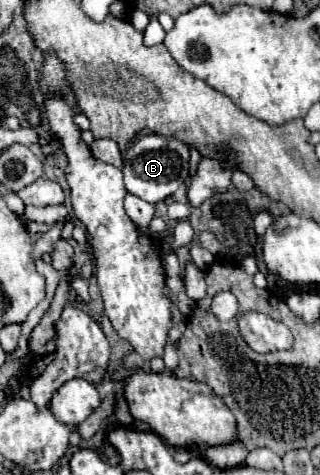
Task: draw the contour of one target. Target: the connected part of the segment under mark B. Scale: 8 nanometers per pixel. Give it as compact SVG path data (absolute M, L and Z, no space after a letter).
M145 135L123 153L125 189L147 203L159 203L171 197L189 177L189 145L177 137Z

